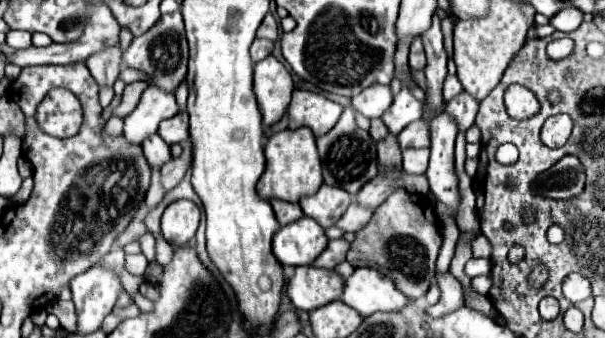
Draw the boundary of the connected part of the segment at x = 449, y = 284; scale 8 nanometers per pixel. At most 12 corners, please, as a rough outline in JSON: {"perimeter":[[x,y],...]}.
{"perimeter":[[451,273],[437,275],[441,299],[427,307],[445,317],[463,307],[463,289]]}

